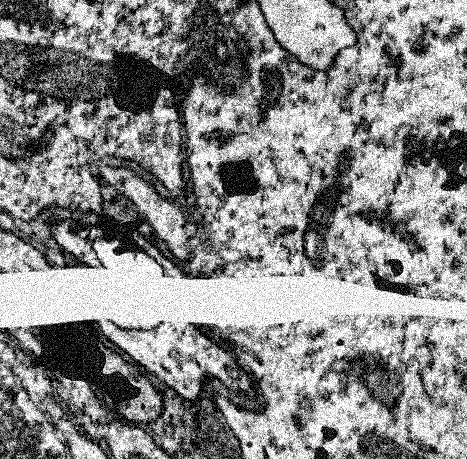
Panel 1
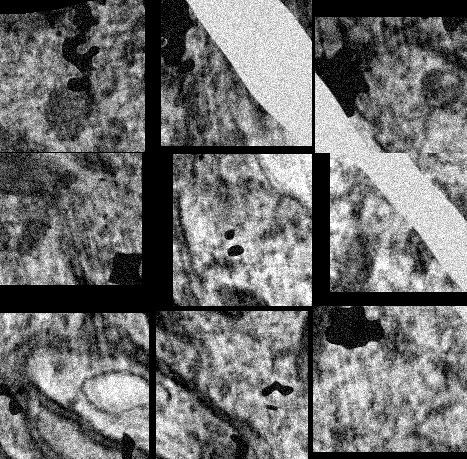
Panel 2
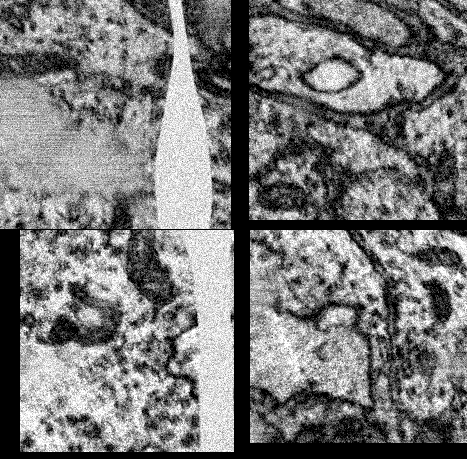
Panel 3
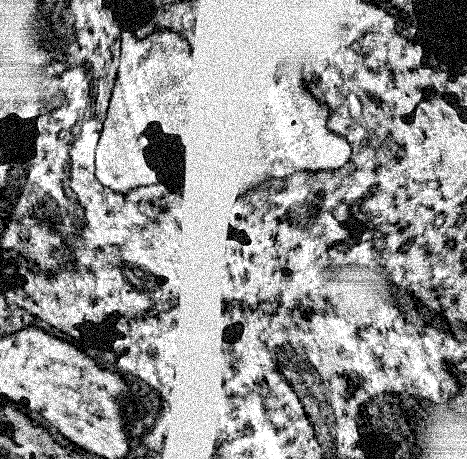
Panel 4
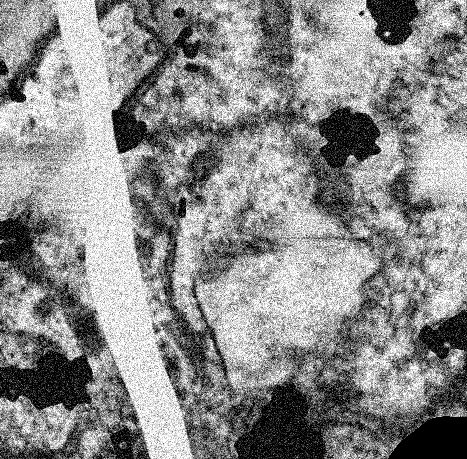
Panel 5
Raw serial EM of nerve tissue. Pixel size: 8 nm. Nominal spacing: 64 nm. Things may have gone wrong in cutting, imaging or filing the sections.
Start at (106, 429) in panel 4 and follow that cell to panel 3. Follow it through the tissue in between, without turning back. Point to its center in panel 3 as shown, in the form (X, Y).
(293, 47)

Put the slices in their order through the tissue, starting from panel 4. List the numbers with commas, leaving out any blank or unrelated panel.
4, 5, 3, 2, 1

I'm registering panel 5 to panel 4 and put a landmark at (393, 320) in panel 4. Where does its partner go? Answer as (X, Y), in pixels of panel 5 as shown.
(386, 76)

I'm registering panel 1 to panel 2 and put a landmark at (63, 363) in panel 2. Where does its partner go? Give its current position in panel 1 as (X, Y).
(76, 223)

